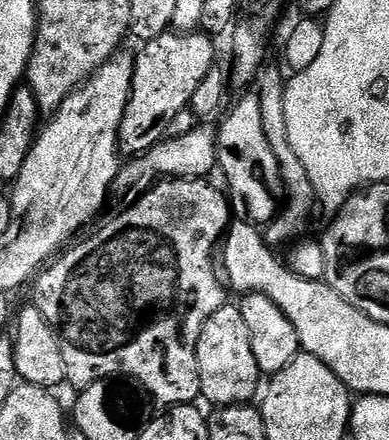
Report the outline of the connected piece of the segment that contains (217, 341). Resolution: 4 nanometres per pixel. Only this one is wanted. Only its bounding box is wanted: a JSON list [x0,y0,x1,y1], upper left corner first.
[198,303,262,407]

